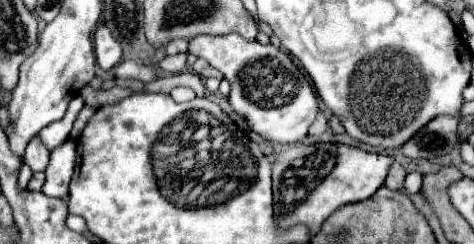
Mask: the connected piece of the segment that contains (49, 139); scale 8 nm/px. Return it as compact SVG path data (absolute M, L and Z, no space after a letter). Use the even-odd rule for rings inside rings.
M75 95L75 99L71 99L71 103L69 103L69 109L67 109L65 117L63 117L61 121L55 121L55 123L43 127L43 131L39 131L41 141L43 141L49 149L55 149L57 145L61 145L63 141L69 139L69 131L71 131L71 127L73 127L73 121L75 121L75 117L77 117L77 113L81 111L83 105L85 105L83 97L81 97L81 95Z

